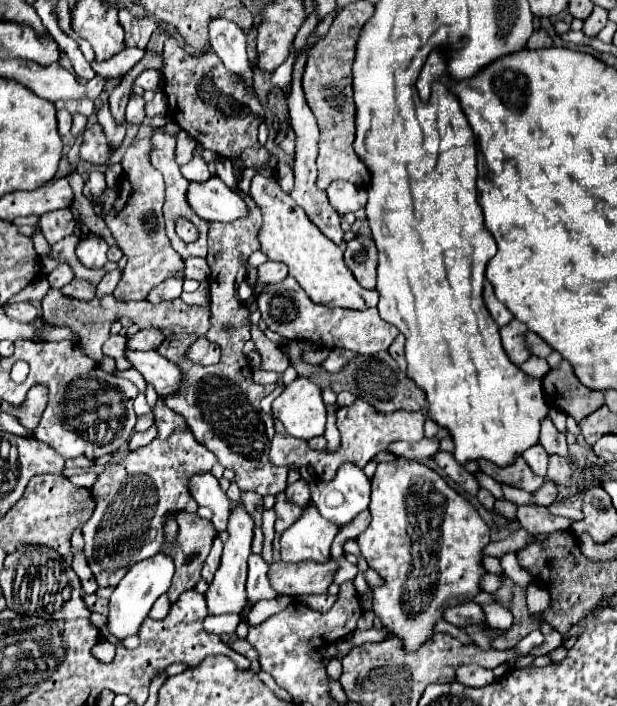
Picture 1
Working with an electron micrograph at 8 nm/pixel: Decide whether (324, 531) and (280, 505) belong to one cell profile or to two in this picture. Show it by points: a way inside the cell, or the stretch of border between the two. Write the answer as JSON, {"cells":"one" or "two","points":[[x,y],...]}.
{"cells":"two","points":[[281,534],[284,534],[285,530],[288,530],[289,528],[292,528],[295,525],[295,522],[299,520],[304,509]]}

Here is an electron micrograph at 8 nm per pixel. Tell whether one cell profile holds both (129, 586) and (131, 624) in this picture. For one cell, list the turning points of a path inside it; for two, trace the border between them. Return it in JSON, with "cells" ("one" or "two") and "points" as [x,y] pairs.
{"cells":"one","points":[[127,605]]}

